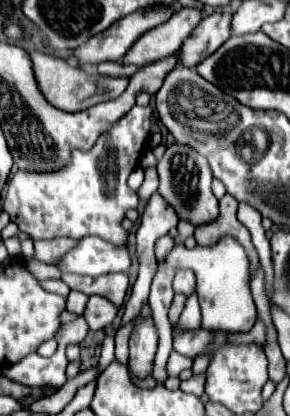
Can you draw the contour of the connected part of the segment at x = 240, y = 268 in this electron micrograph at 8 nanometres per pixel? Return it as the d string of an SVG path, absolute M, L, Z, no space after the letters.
M223 238L217 246L195 246L193 250L185 246L175 246L167 260L159 264L159 270L153 278L151 284L151 296L149 296L149 306L155 318L155 326L159 332L159 350L153 362L153 372L151 376L163 384L167 380L167 370L165 364L169 360L169 354L173 352L173 336L171 336L171 324L167 318L167 310L171 306L171 280L177 268L189 268L195 272L196 292L203 312L203 328L207 330L221 330L221 332L249 332L257 320L257 310L251 298L249 290L249 260L245 250L233 240L233 238Z

